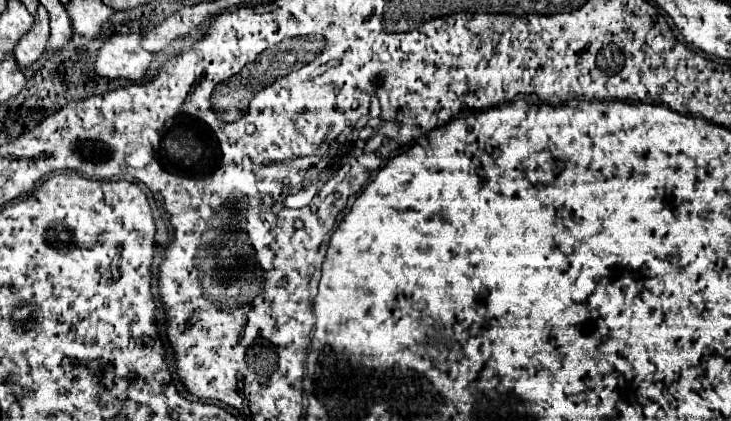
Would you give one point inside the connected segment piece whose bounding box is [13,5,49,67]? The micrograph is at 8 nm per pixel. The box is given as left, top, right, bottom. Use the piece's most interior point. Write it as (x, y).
(28, 50)

